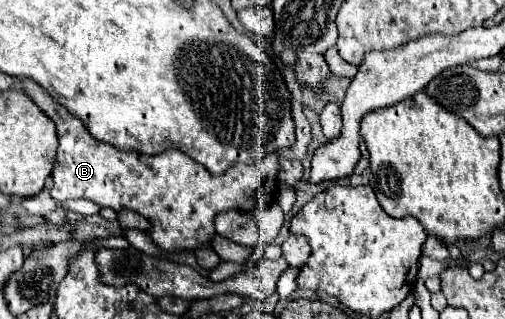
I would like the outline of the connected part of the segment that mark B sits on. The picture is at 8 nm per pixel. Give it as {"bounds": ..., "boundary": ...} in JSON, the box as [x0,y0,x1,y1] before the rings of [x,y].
{"bounds":[22,78,280,252],"boundary":[[[22,78],[24,94],[56,124],[58,150],[56,166],[52,172],[54,188],[50,190],[56,202],[68,198],[86,198],[98,206],[110,206],[112,210],[132,210],[144,216],[150,224],[146,234],[164,252],[184,252],[208,244],[216,234],[214,216],[222,210],[266,208],[278,194],[278,158],[280,154],[266,156],[260,164],[234,164],[222,176],[212,176],[204,166],[194,162],[180,150],[164,150],[158,156],[146,156],[134,152],[122,152],[116,146],[96,140],[84,122],[72,116],[64,106],[54,102],[42,86],[30,78]]]}

